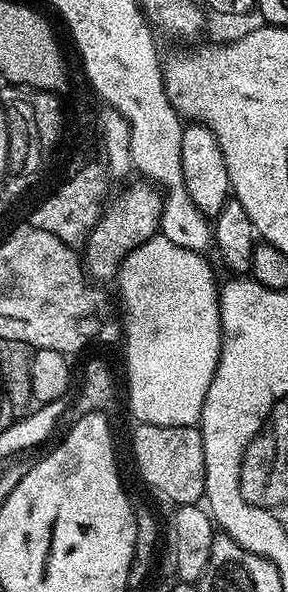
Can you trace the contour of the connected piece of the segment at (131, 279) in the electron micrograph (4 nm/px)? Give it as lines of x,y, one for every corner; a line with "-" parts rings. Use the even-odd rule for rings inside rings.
156,236
147,239
139,247
135,247
121,262
120,271
115,278
121,285
121,302
125,305
125,370
129,373
129,410
137,417
138,423
163,424
164,426
197,426
201,421
201,409
207,396
207,388
211,388
211,380
217,371
217,361
221,351
221,313
219,312
219,278
213,275
204,253
187,248
179,248
179,244
171,244
171,240

